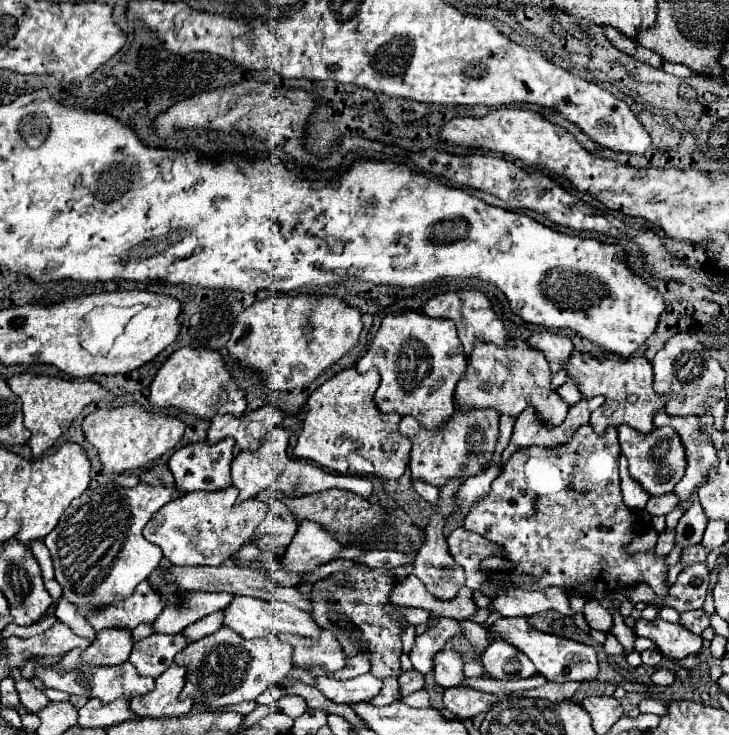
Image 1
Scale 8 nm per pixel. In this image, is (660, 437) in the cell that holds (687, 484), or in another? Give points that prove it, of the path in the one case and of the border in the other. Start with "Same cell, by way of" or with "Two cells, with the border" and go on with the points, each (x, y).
Two cells, with the border (654, 427), (671, 426), (671, 428), (674, 428), (679, 433), (682, 445), (686, 448), (686, 472), (683, 478), (675, 484), (673, 492)

